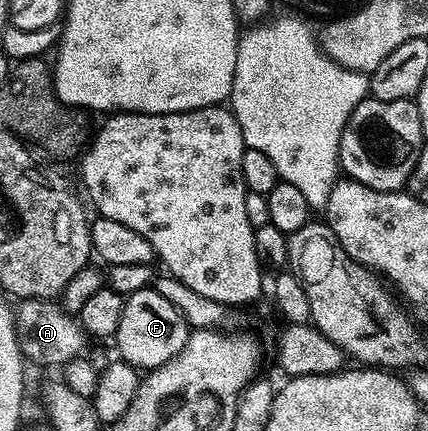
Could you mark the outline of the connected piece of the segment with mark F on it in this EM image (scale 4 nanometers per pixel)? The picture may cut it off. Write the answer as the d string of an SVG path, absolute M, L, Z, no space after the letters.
M145 289L135 291L125 298L122 321L118 321L114 344L116 343L116 351L120 354L117 356L123 362L137 369L151 369L161 367L163 363L170 361L170 357L177 355L186 345L189 334L190 328L182 313L178 313L178 309L174 309L174 305L170 305L170 301L162 297L162 293L155 289Z

